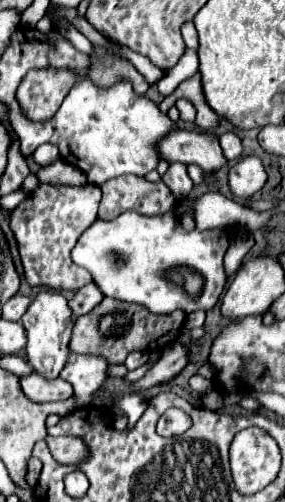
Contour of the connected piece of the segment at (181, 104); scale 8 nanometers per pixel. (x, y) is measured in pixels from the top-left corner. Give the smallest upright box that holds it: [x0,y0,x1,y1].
[175,98,195,122]

